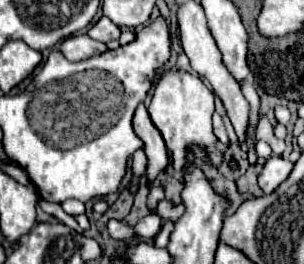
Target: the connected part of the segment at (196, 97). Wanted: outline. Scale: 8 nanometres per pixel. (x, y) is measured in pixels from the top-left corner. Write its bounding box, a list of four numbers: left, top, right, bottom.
[148,68,226,170]

